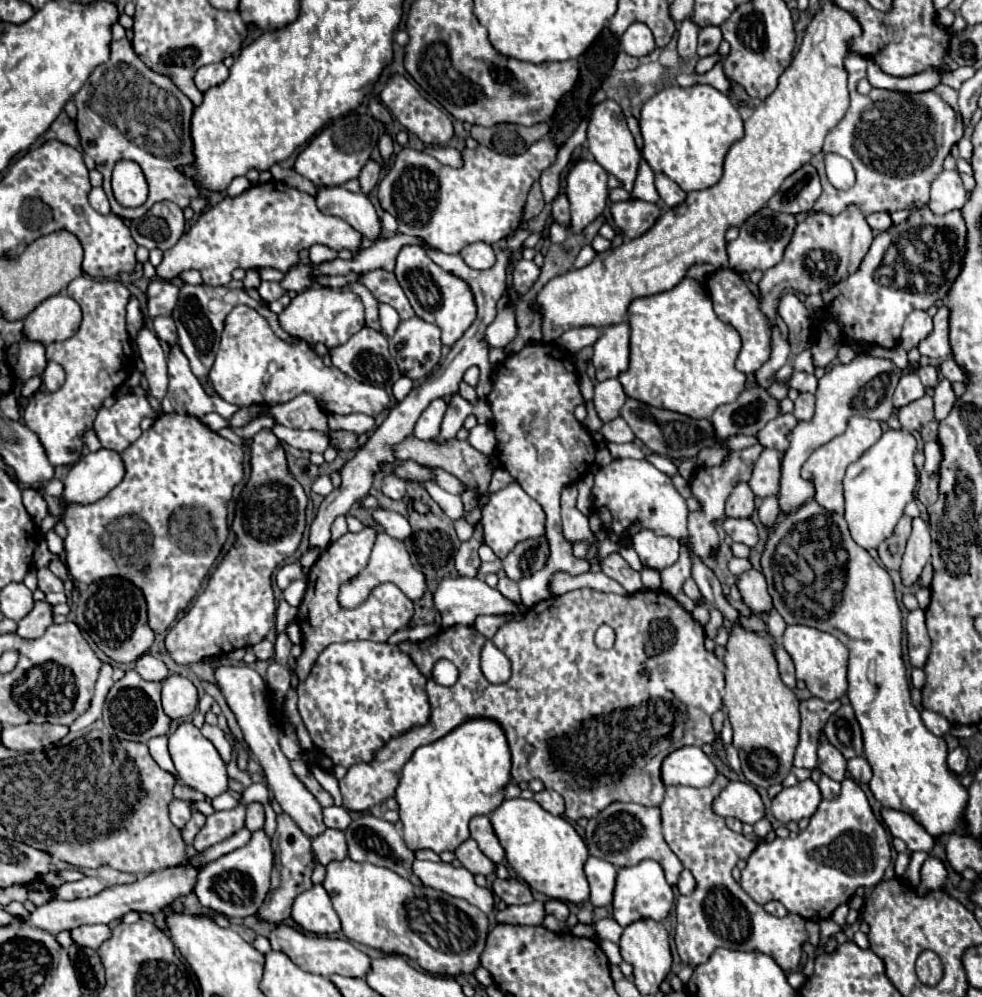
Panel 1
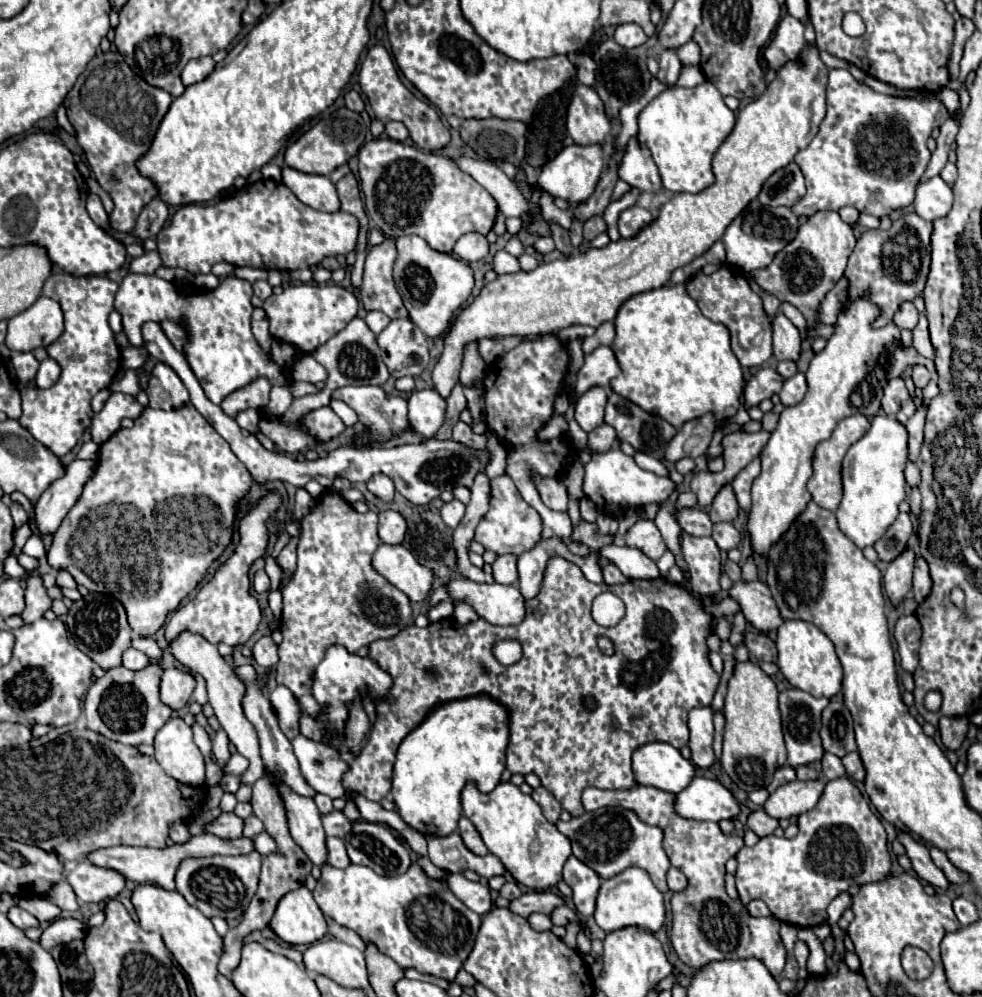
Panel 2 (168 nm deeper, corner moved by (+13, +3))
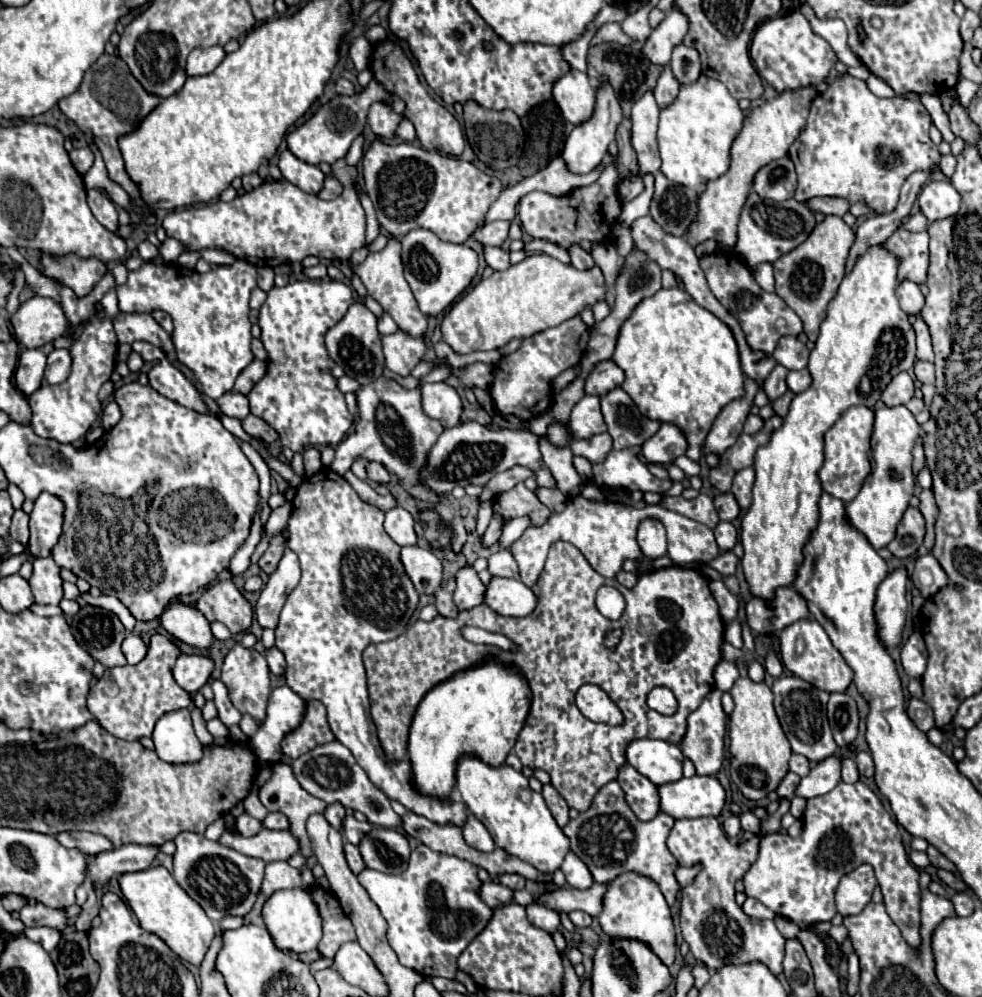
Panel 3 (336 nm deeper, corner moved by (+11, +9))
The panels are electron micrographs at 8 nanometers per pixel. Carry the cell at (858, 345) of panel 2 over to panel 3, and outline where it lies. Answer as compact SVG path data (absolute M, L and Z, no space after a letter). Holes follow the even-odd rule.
M872 245L856 259L854 267L844 275L834 301L830 301L826 319L820 325L816 347L810 351L808 371L812 375L812 385L794 397L782 427L776 429L770 443L760 447L756 453L754 499L742 517L740 527L740 541L744 547L744 557L740 563L752 597L764 601L774 599L778 587L788 587L794 583L794 573L798 573L798 565L802 565L802 545L806 545L810 529L818 525L818 497L822 495L818 471L824 461L824 433L846 409L856 405L874 407L892 377L900 371L910 371L916 361L914 329L898 303L896 275L898 257L894 257L894 253L890 253L884 245Z

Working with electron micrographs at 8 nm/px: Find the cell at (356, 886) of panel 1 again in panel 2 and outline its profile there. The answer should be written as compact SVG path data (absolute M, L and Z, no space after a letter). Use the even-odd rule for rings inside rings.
M326 863L320 867L320 871L322 875L312 893L324 915L332 917L342 927L356 931L364 943L374 943L380 953L392 957L400 967L412 967L420 973L436 975L446 981L456 979L458 971L474 949L474 939L480 929L480 915L476 915L460 899L456 899L456 895L446 887L446 883L428 879L416 863L412 863L404 875L396 877L382 877L370 867L354 863L350 863L346 869L336 869ZM420 921L426 921L426 929L420 925ZM420 933L426 933L426 941L418 937Z

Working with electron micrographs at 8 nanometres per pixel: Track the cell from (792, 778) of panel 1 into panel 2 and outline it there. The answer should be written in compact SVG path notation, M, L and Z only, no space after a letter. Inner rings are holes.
M782 765L780 769L776 769L774 779L772 779L772 783L768 785L768 791L772 793L772 791L776 791L780 785L784 785L784 783L788 783L788 781L794 781L794 779L796 779L796 771L794 771L790 765Z

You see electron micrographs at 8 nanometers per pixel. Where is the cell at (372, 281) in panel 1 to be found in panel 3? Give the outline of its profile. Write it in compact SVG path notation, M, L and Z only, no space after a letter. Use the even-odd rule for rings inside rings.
M390 239L388 245L378 251L378 253L368 253L366 261L360 265L350 265L352 271L362 279L362 283L368 289L368 295L376 299L386 313L396 321L396 325L404 331L410 333L410 337L424 337L426 333L426 315L418 309L418 303L414 301L414 295L410 291L408 281L404 279L404 265L400 259L400 241Z

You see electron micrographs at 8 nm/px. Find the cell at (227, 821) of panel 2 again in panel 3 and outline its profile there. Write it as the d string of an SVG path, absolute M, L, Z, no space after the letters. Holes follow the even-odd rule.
M242 813L242 815L238 817L238 821L236 821L236 829L238 829L240 835L252 837L252 835L256 835L256 833L262 831L262 823L260 823L258 819L250 817L248 813Z

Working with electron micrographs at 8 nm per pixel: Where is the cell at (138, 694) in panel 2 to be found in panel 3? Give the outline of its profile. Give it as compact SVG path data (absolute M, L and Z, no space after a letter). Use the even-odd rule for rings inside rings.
M156 633L150 639L148 653L138 665L124 665L106 669L104 677L98 679L88 693L88 709L94 719L112 735L124 741L136 741L140 737L150 737L156 721L176 709L184 709L192 703L190 693L186 693L172 677L176 659L180 657L178 645L174 645L166 635Z

